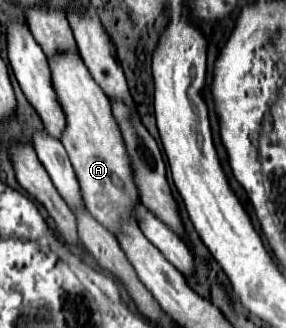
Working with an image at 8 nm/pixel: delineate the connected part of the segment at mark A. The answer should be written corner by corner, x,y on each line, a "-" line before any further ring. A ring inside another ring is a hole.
58,50
54,56
48,56
48,66
52,74
52,88
66,118
60,142
74,166
82,198
90,214
114,232
114,218
118,218
118,210
126,210
126,214
130,214
128,202
130,198
138,198
138,192
134,190
134,182
130,182
130,170
126,170
126,146
122,146
122,138
118,138
118,126
114,126
108,96
94,82
78,52

